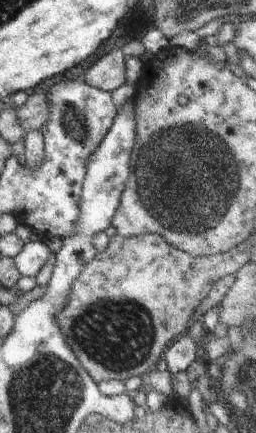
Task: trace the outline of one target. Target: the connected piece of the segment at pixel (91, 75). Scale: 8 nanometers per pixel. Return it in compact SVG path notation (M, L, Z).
M121 49L112 50L101 57L94 65L91 65L81 78L85 83L89 83L89 85L93 85L101 91L115 91L127 81L125 60L125 54Z

